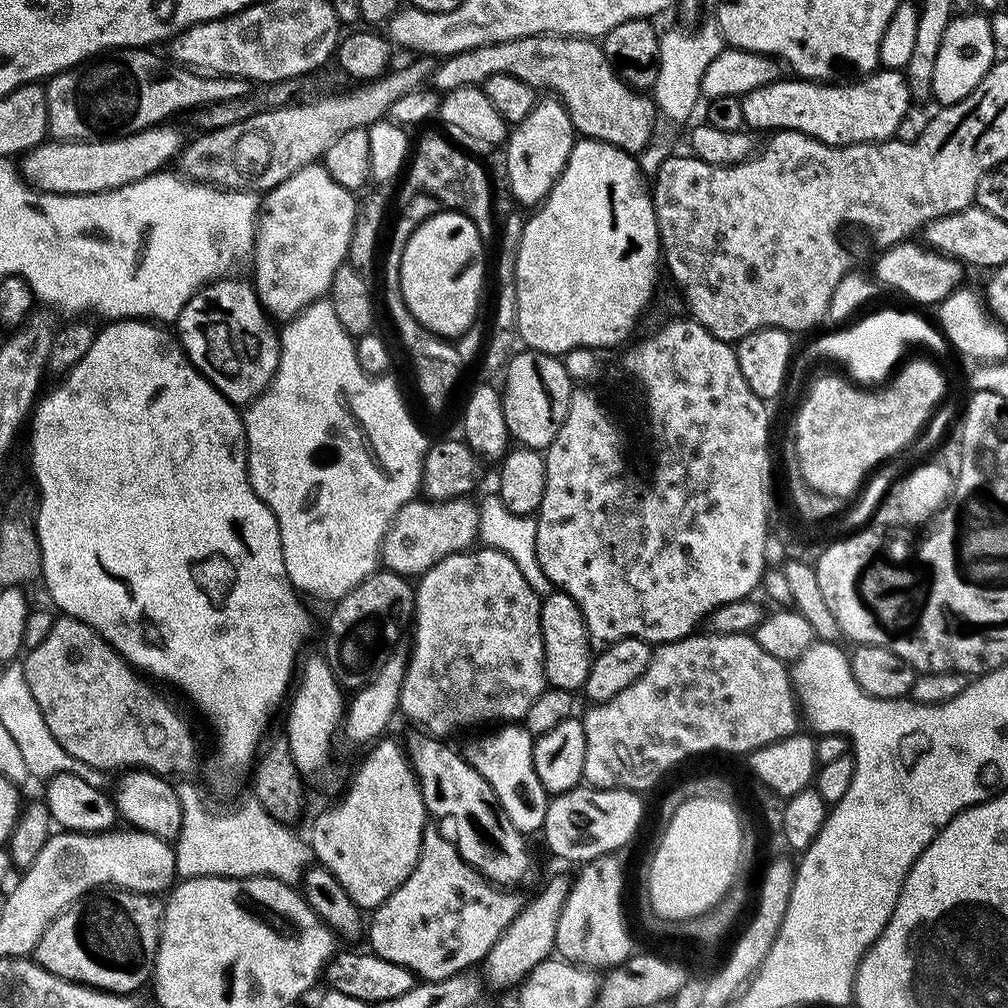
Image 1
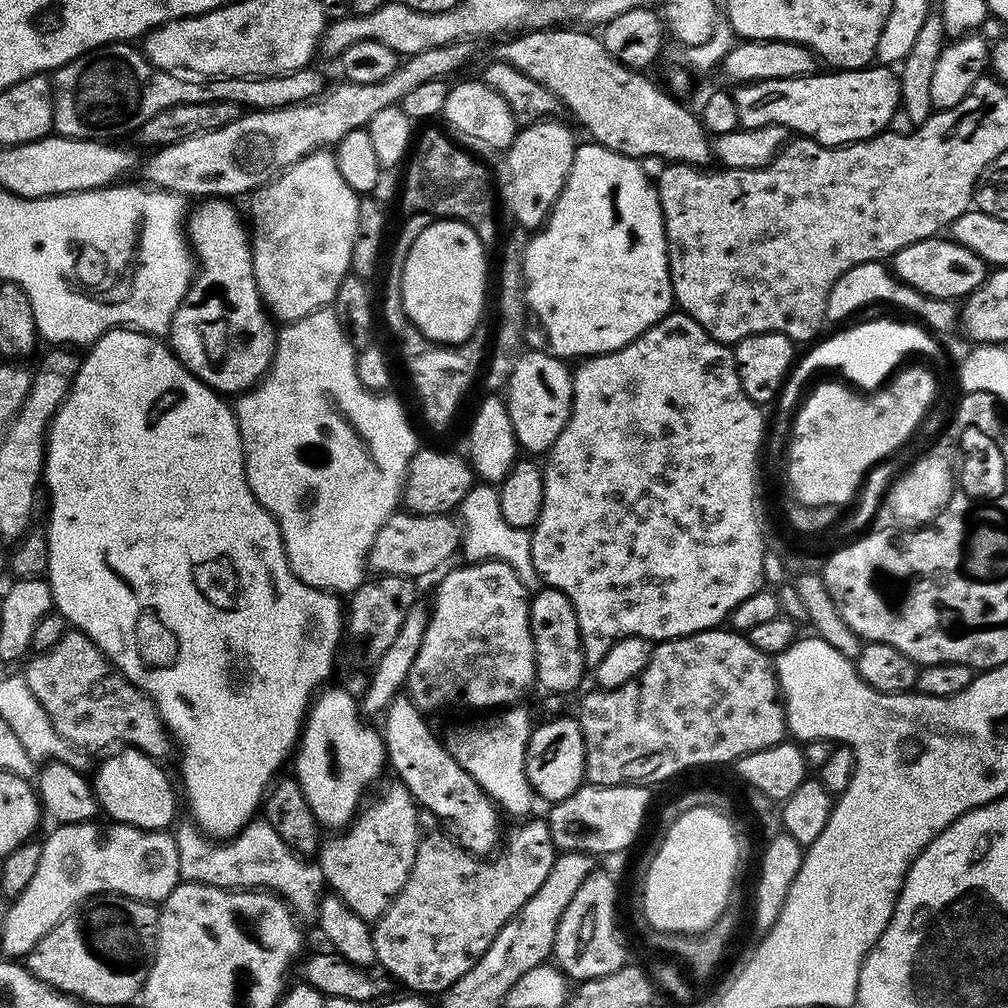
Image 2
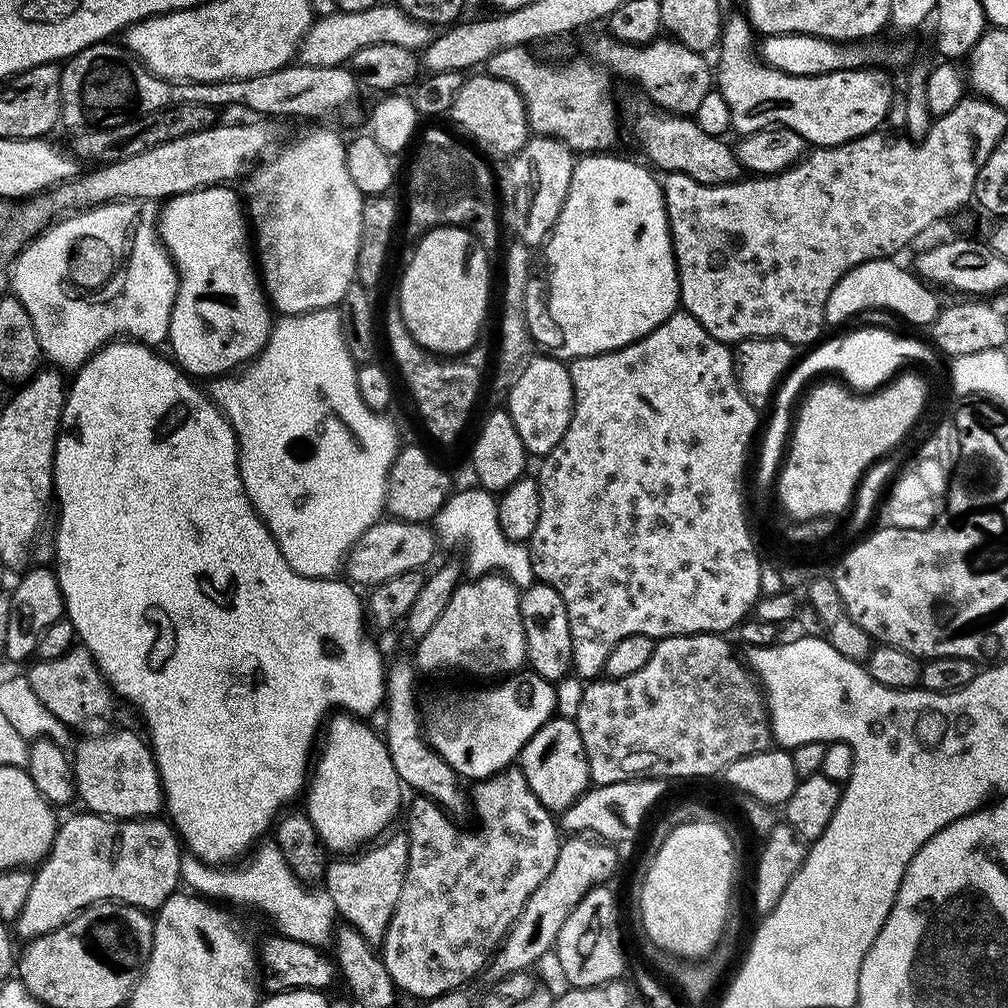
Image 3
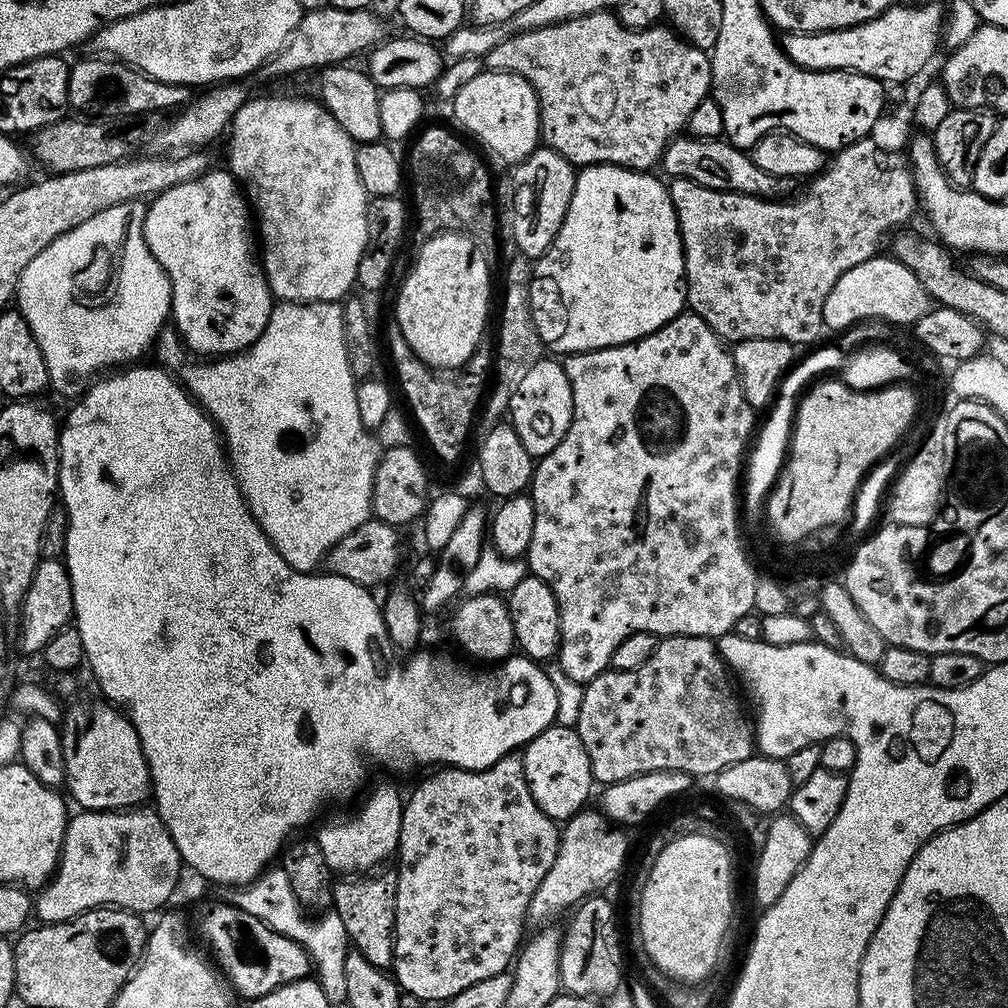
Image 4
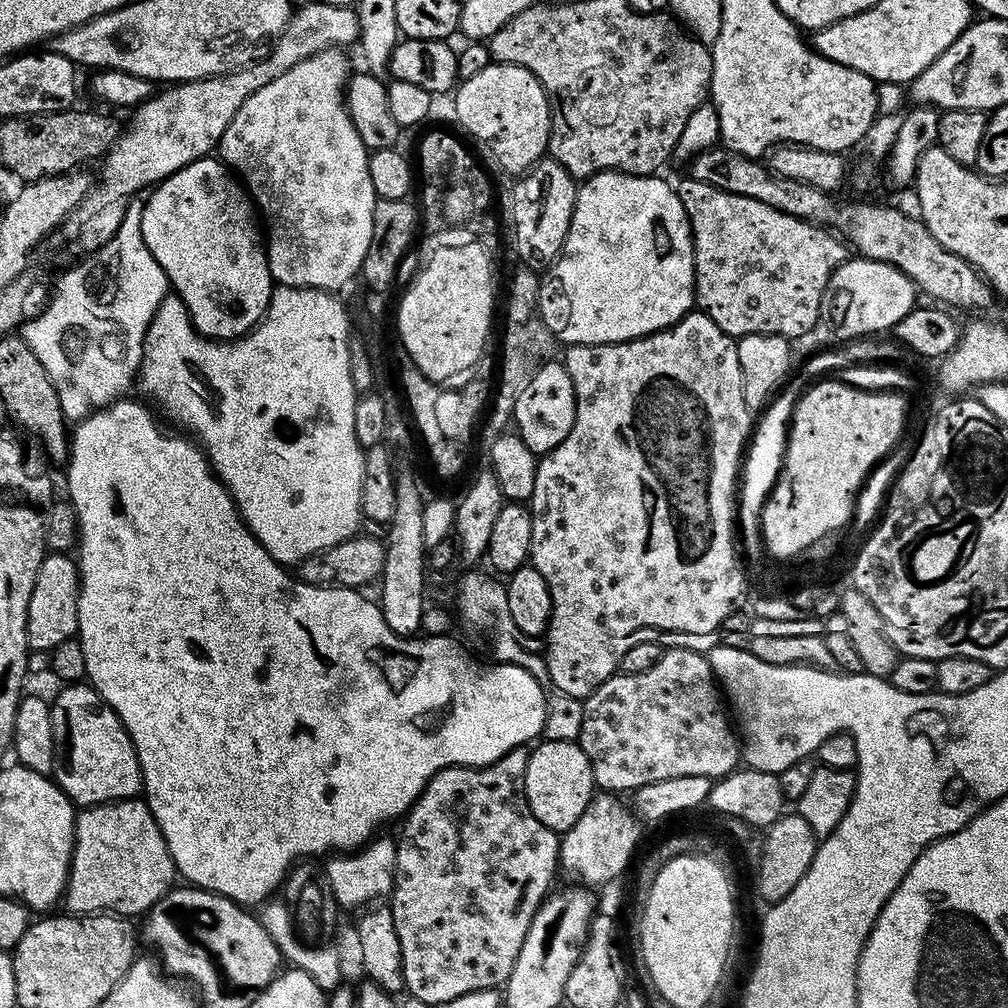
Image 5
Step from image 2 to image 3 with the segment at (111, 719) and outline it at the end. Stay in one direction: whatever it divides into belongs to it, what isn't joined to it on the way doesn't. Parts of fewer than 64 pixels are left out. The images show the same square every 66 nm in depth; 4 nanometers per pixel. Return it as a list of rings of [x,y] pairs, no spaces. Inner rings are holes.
[[[77,646],[60,658],[37,659],[34,664],[26,672],[30,690],[34,690],[34,694],[38,694],[38,702],[42,702],[42,706],[46,706],[46,710],[50,710],[50,714],[54,714],[54,718],[64,724],[84,724],[87,720],[96,720],[111,710],[114,693],[87,648]]]

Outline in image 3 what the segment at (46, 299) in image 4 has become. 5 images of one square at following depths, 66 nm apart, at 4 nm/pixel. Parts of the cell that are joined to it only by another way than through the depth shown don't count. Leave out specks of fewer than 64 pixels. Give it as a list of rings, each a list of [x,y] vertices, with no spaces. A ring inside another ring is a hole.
[[[114,200],[110,204],[99,204],[96,208],[77,211],[65,215],[44,229],[43,233],[34,240],[28,241],[19,256],[15,257],[10,268],[10,280],[14,285],[14,295],[26,306],[30,314],[30,322],[34,322],[34,330],[38,334],[40,351],[46,357],[49,365],[60,370],[78,370],[88,357],[95,354],[99,348],[117,338],[135,338],[149,346],[156,346],[168,339],[170,314],[176,297],[177,282],[176,266],[158,239],[158,204],[154,200]]]

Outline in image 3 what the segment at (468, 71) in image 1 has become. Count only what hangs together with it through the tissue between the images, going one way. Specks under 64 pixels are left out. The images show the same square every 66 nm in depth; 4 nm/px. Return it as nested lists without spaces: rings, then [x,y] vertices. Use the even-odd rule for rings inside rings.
[[[655,106],[647,107],[637,114],[632,130],[644,151],[643,159],[653,169],[661,168],[664,174],[686,174],[686,178],[694,178],[694,182],[703,184],[732,184],[741,179],[740,163],[733,145],[727,144],[727,139],[706,134],[706,130],[702,130],[702,126],[698,126],[695,119],[687,115],[665,112]]]

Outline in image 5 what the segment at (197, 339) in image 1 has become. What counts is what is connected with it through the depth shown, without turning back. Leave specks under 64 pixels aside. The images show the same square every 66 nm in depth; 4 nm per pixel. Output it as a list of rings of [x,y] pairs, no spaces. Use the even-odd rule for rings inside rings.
[[[205,158],[190,162],[182,170],[170,174],[165,180],[160,181],[158,186],[151,189],[150,195],[152,195],[152,197],[146,202],[143,201],[140,209],[142,242],[146,246],[146,250],[150,250],[154,262],[158,262],[158,266],[162,266],[171,291],[173,293],[177,292],[177,294],[180,295],[177,296],[179,303],[184,304],[188,311],[188,316],[192,320],[192,325],[196,327],[196,331],[209,340],[219,342],[231,342],[247,336],[248,333],[264,319],[272,303],[274,281],[268,269],[268,253],[265,245],[262,243],[261,229],[259,232],[259,230],[256,229],[255,222],[252,221],[252,212],[254,216],[254,205],[247,191],[242,187],[239,179],[234,178],[233,173],[229,171],[219,159]]]

